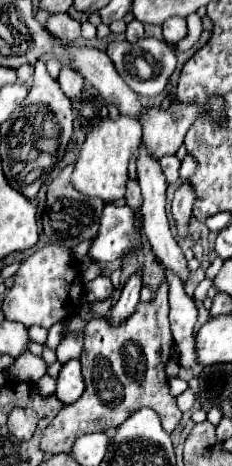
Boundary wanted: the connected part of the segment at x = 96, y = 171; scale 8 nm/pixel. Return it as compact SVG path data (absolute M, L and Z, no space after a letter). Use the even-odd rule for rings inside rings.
M120 115L118 119L102 119L98 127L94 127L76 161L72 181L74 187L90 197L98 197L106 203L114 199L122 199L126 193L126 183L128 183L128 165L132 153L138 151L142 143L142 125L138 119L132 119L130 115Z

